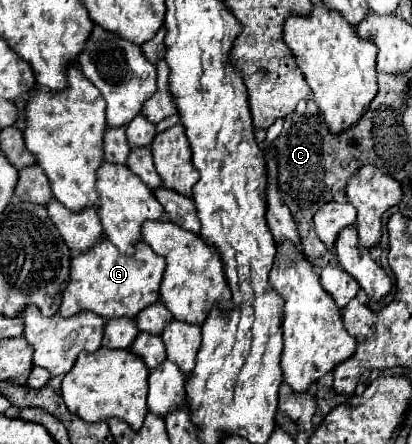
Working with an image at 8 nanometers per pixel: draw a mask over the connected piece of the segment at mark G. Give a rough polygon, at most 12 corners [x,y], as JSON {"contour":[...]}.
{"contour":[[107,238],[73,256],[59,314],[135,318],[165,258]]}

